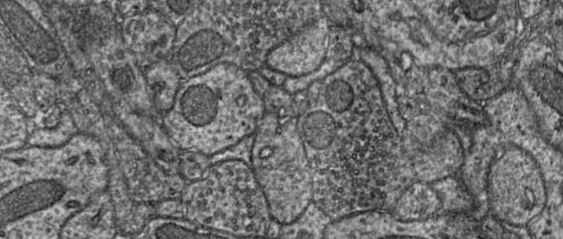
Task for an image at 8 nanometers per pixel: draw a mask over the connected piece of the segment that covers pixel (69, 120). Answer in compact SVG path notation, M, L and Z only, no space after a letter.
M64 109L59 124L54 128L37 126L27 139L27 145L39 147L59 147L67 143L78 131L72 115Z

